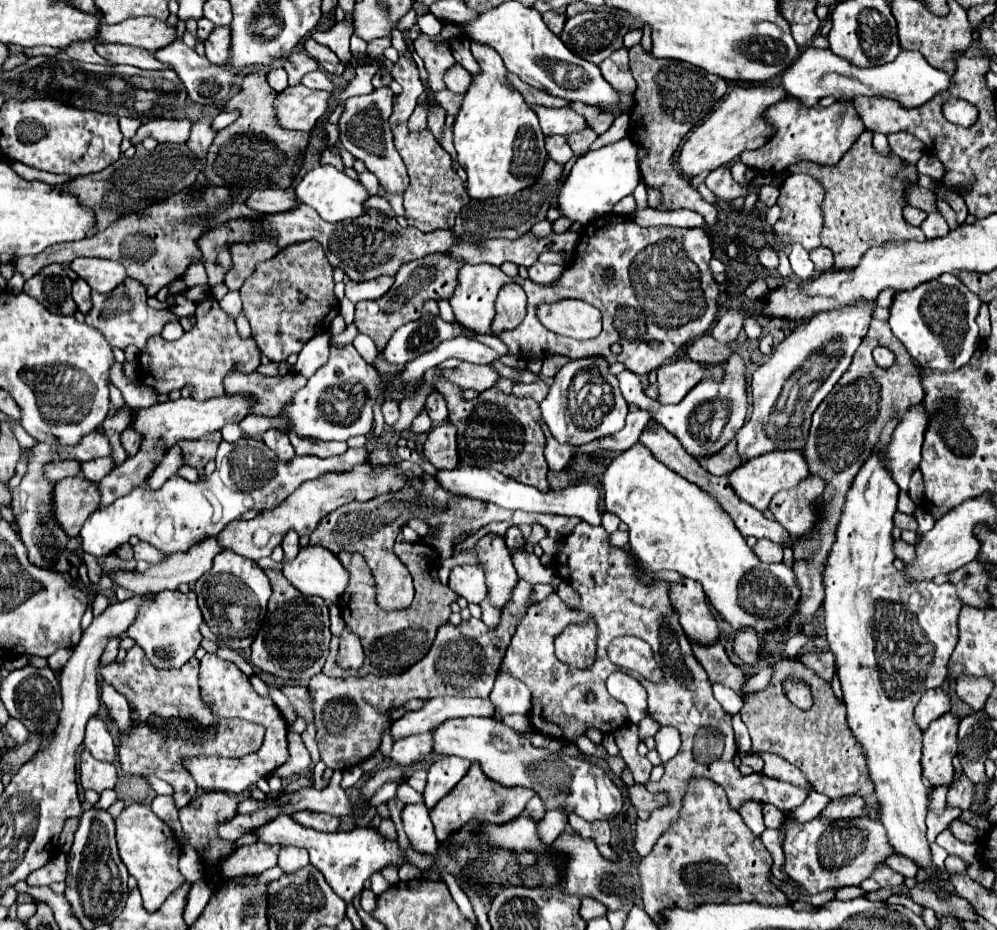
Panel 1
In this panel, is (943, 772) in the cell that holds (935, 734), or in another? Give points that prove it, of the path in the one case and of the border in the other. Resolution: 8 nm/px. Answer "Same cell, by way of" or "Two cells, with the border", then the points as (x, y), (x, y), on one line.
Same cell, by way of (935, 755)

